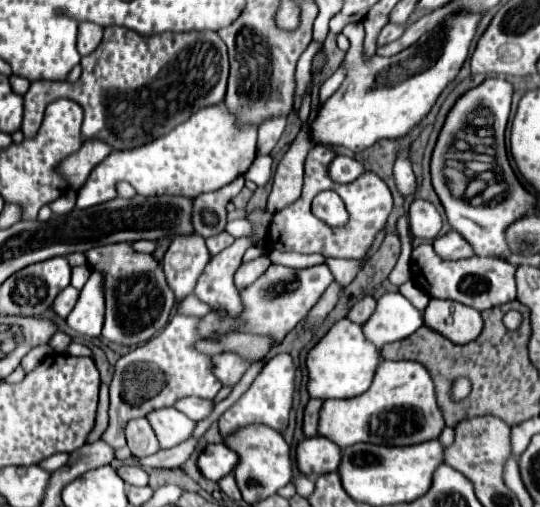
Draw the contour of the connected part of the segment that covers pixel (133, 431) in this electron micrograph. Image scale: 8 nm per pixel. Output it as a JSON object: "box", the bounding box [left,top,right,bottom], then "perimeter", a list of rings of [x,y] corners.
{"box":[125,419,161,457],"perimeter":[[[147,419],[129,421],[129,427],[125,433],[127,433],[127,445],[135,457],[153,455],[161,449],[159,439],[157,439],[157,435]]]}

